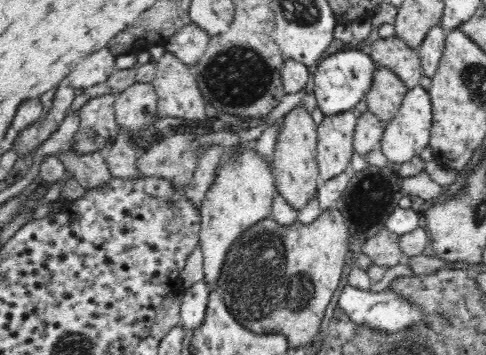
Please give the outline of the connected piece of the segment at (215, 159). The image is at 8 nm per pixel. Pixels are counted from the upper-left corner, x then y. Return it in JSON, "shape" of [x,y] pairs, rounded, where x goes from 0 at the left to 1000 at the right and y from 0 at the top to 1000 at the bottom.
{"shape":[[[451,403],[436,406],[412,442],[405,448],[405,470],[395,499],[395,515],[385,521],[381,546],[385,558],[412,592],[416,566],[424,538],[432,532],[432,521],[444,504],[444,487],[457,465],[461,448],[461,417]]]}

